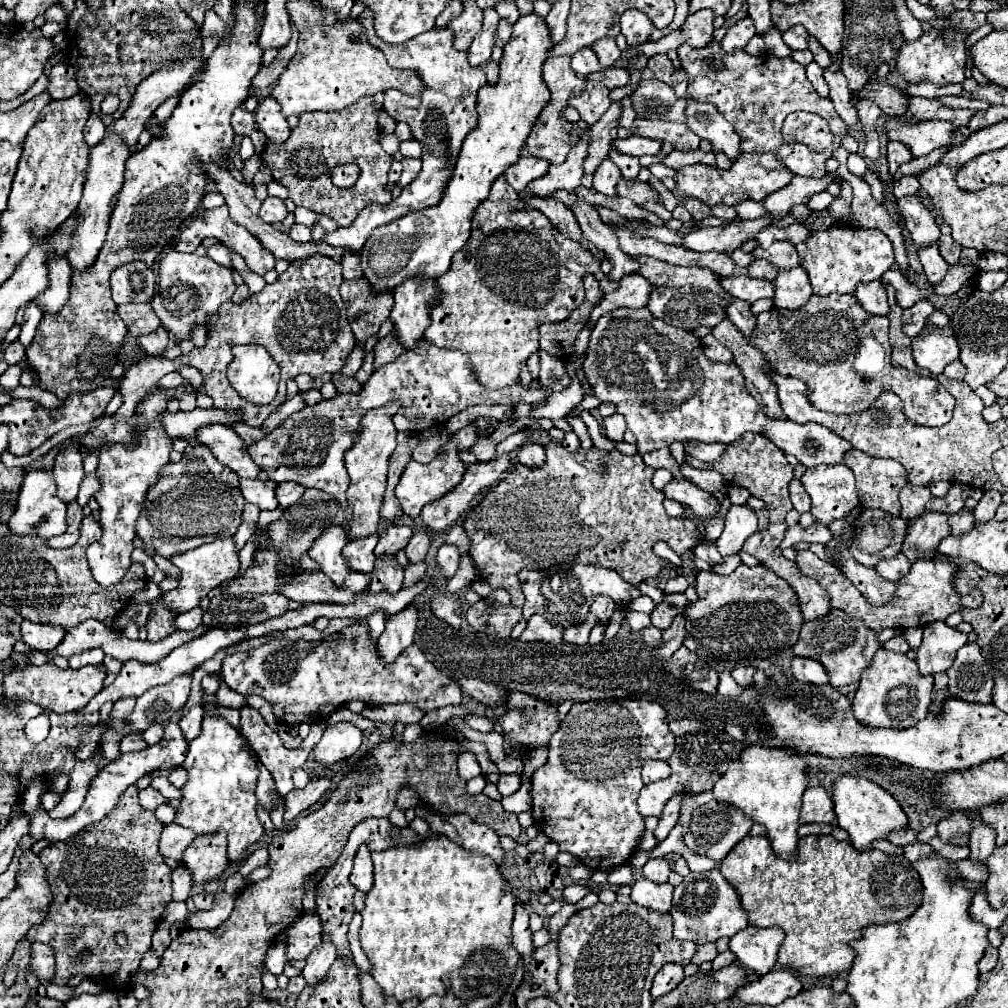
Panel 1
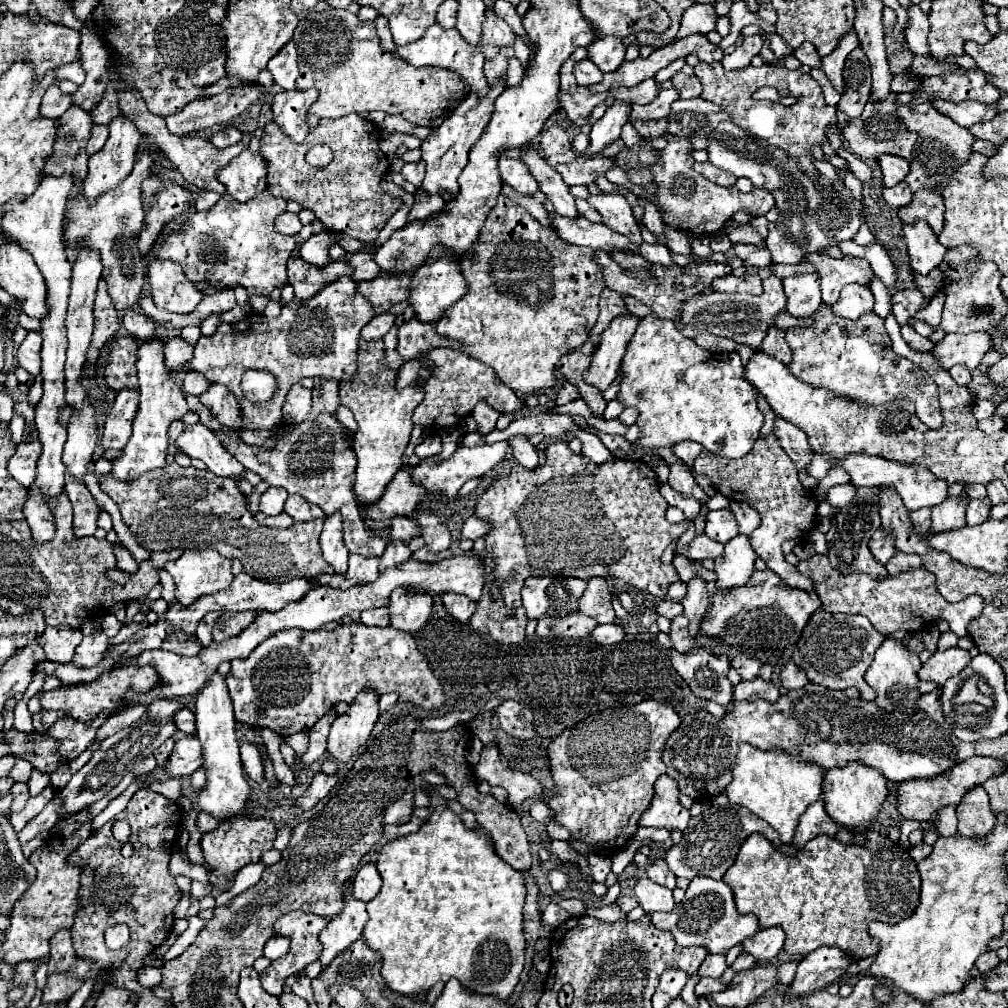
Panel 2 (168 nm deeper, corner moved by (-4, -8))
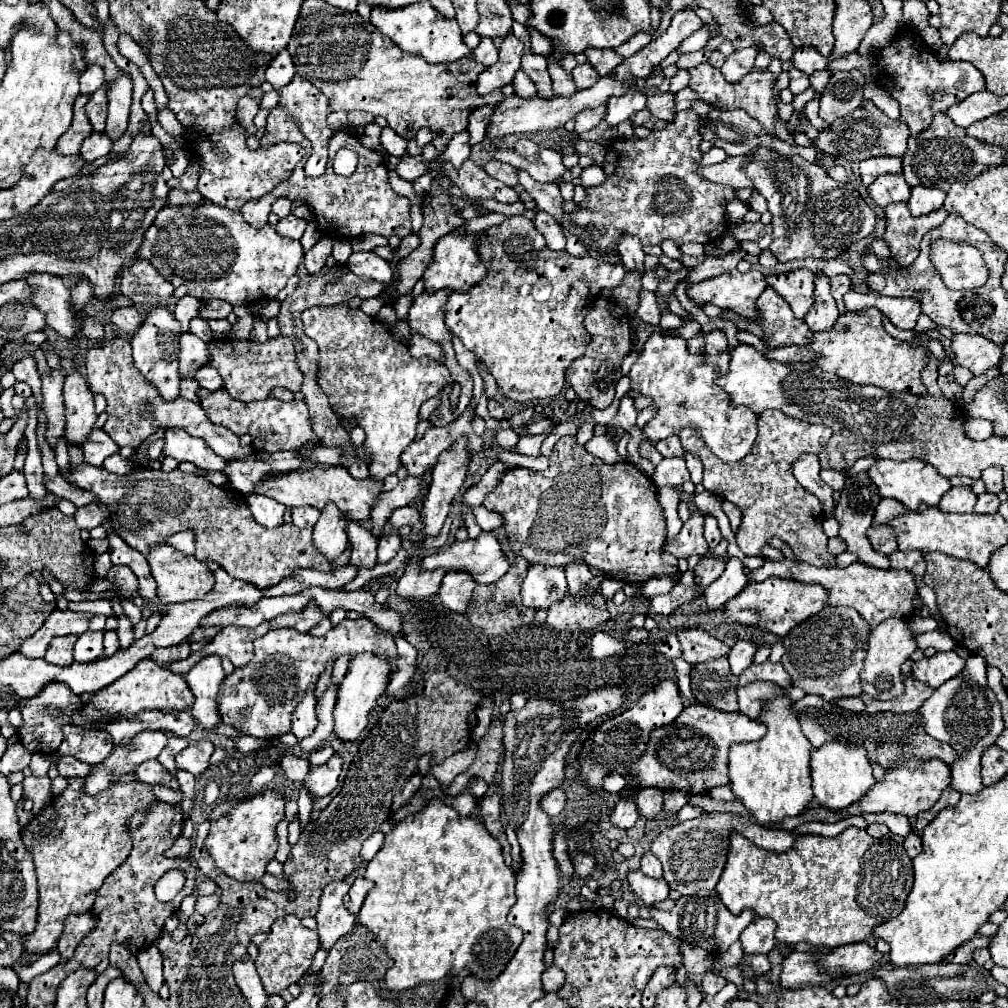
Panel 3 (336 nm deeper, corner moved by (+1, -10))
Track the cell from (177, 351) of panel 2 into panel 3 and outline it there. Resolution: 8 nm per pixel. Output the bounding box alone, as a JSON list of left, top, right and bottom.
[178,333,208,375]

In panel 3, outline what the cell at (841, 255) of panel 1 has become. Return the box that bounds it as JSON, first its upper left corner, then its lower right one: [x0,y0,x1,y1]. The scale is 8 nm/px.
[830,275,850,307]

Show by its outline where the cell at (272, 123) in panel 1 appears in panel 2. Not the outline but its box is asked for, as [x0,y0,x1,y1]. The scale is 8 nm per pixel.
[273,89,317,143]

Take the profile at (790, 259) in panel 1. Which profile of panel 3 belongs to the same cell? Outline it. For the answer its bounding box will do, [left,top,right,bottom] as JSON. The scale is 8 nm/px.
[742,147,876,263]

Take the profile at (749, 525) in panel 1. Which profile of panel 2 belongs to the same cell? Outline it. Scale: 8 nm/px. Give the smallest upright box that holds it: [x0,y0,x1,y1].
[715,535,757,589]

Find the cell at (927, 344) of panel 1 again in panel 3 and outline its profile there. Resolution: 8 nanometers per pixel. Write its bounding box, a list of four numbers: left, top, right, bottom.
[952,333,1002,375]

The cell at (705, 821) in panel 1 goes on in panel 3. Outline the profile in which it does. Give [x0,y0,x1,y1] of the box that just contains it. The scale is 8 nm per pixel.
[652,813,800,895]

